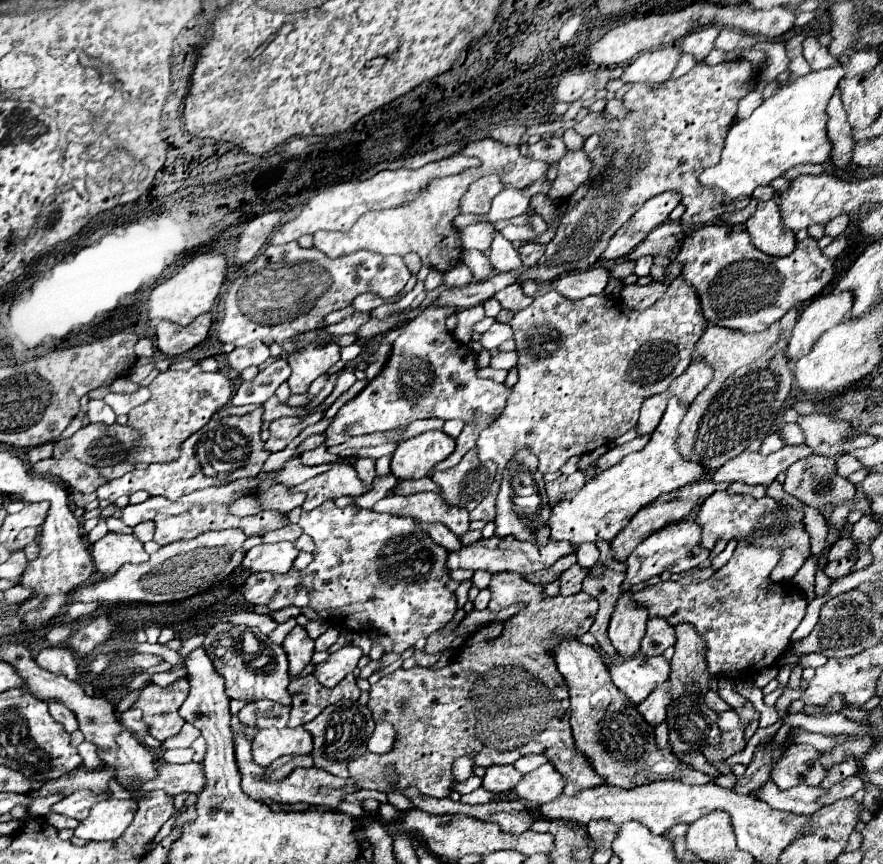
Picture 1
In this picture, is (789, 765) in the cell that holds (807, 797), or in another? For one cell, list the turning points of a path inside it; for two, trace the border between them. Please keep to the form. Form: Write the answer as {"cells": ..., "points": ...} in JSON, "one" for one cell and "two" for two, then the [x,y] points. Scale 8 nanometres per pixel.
{"cells":"two","points":[[769,781],[772,781],[783,791],[792,789],[800,784],[807,784],[813,787],[820,785]]}

